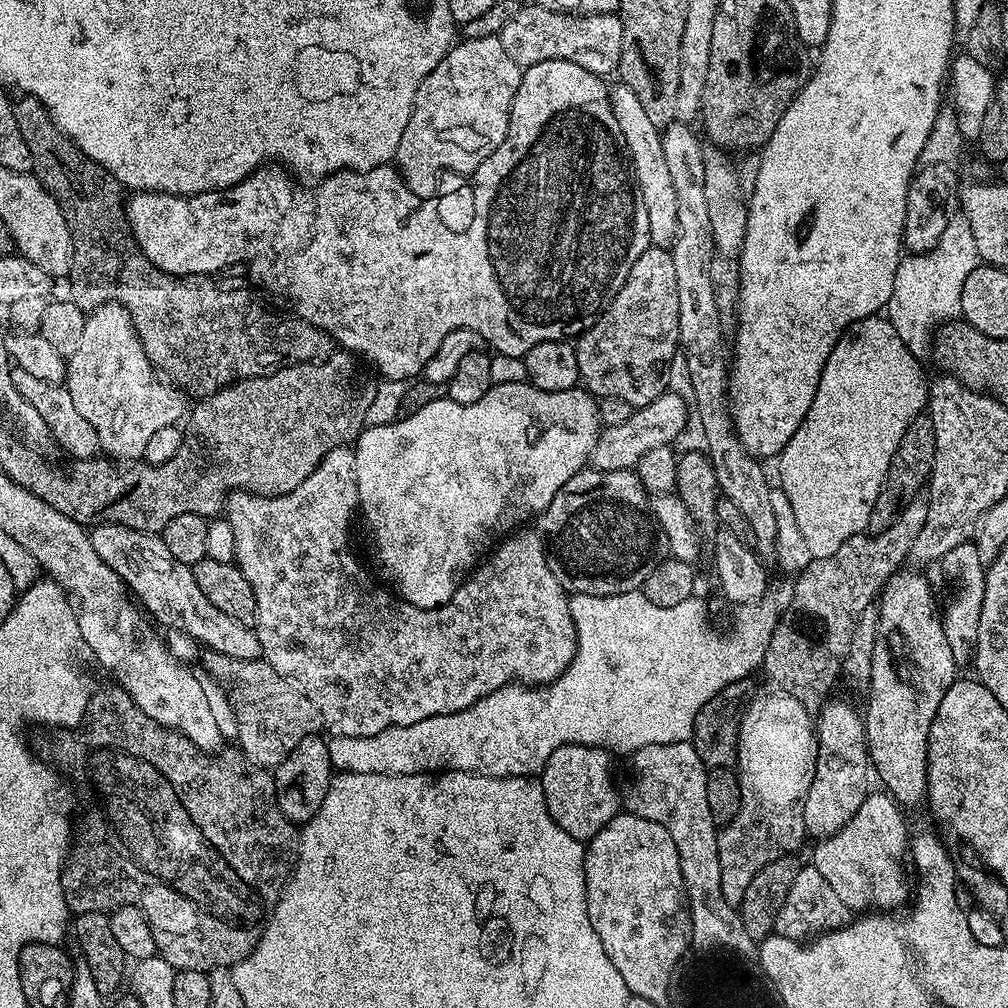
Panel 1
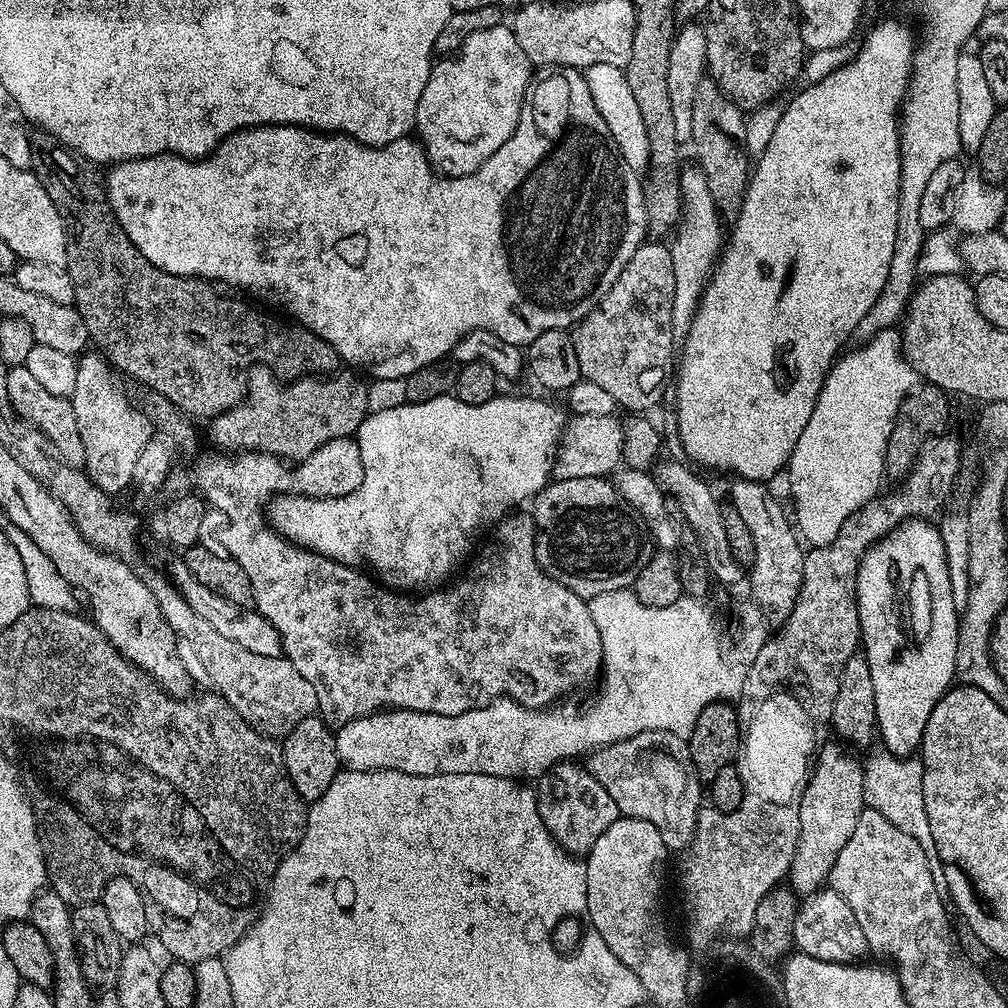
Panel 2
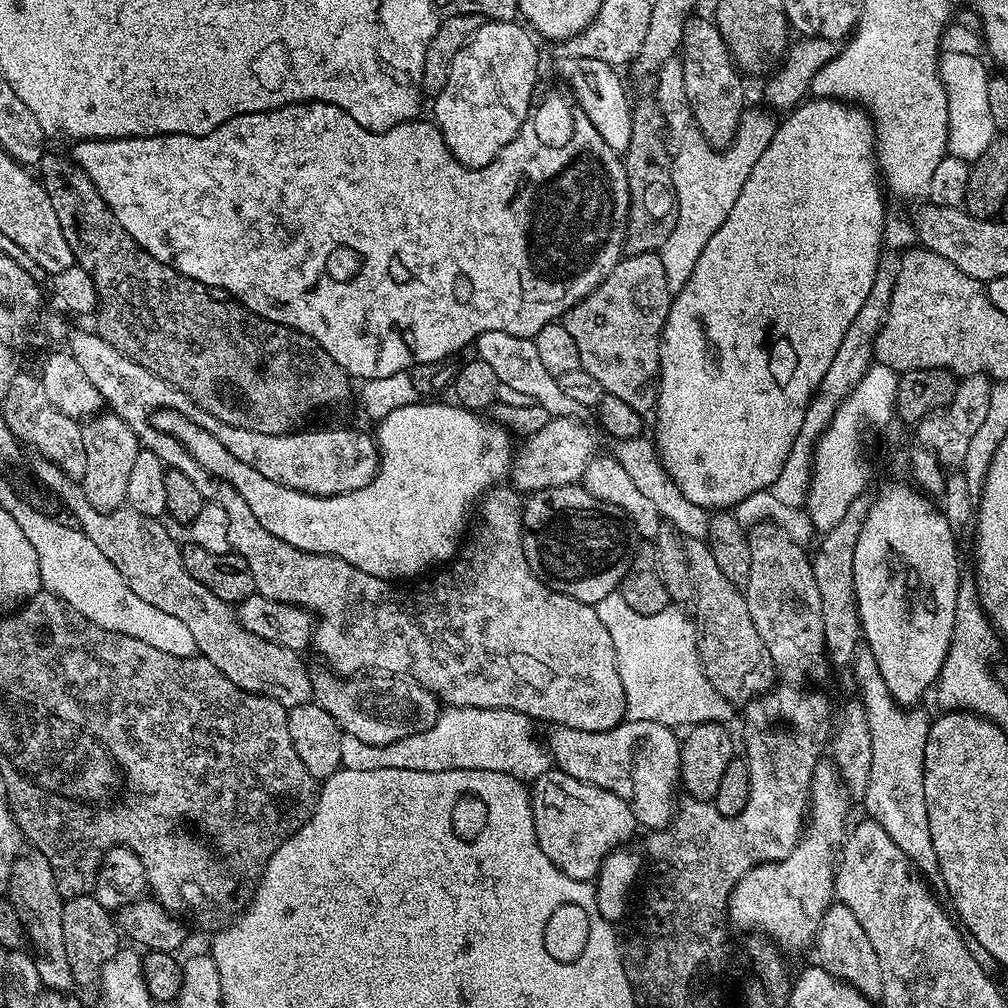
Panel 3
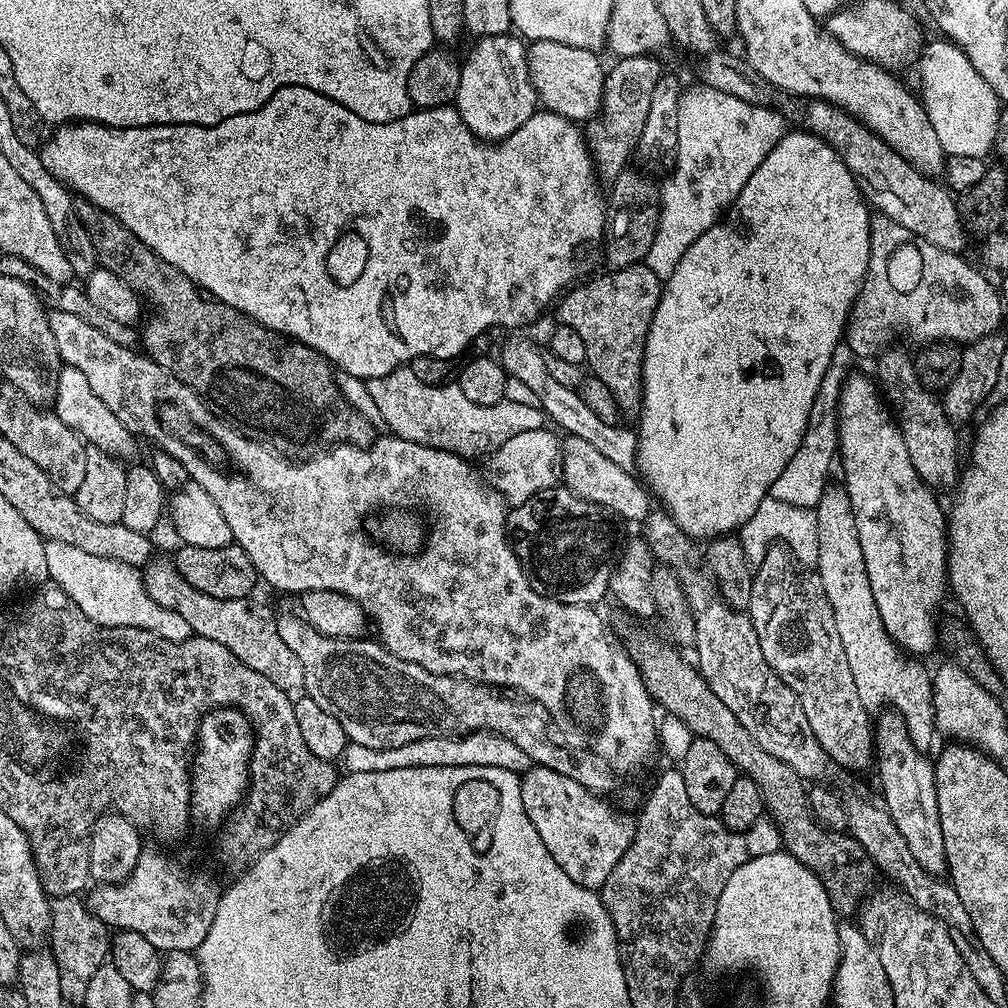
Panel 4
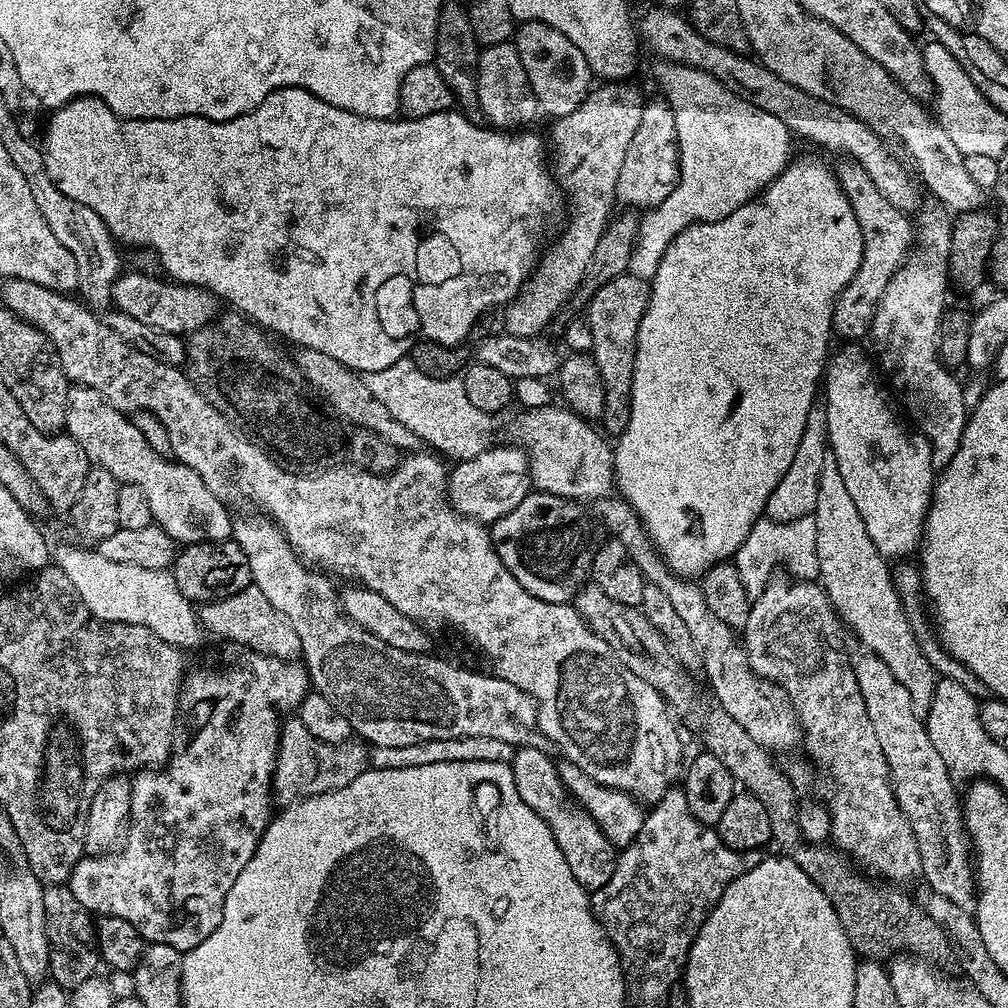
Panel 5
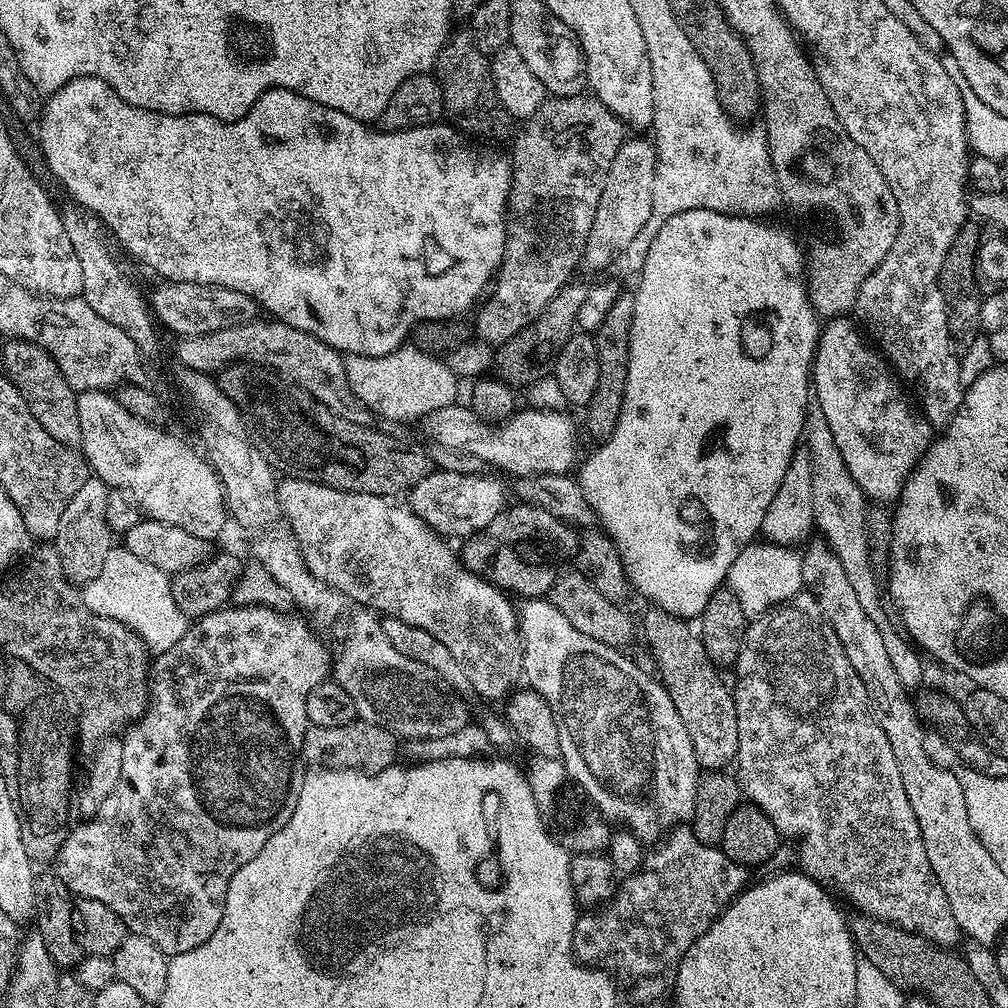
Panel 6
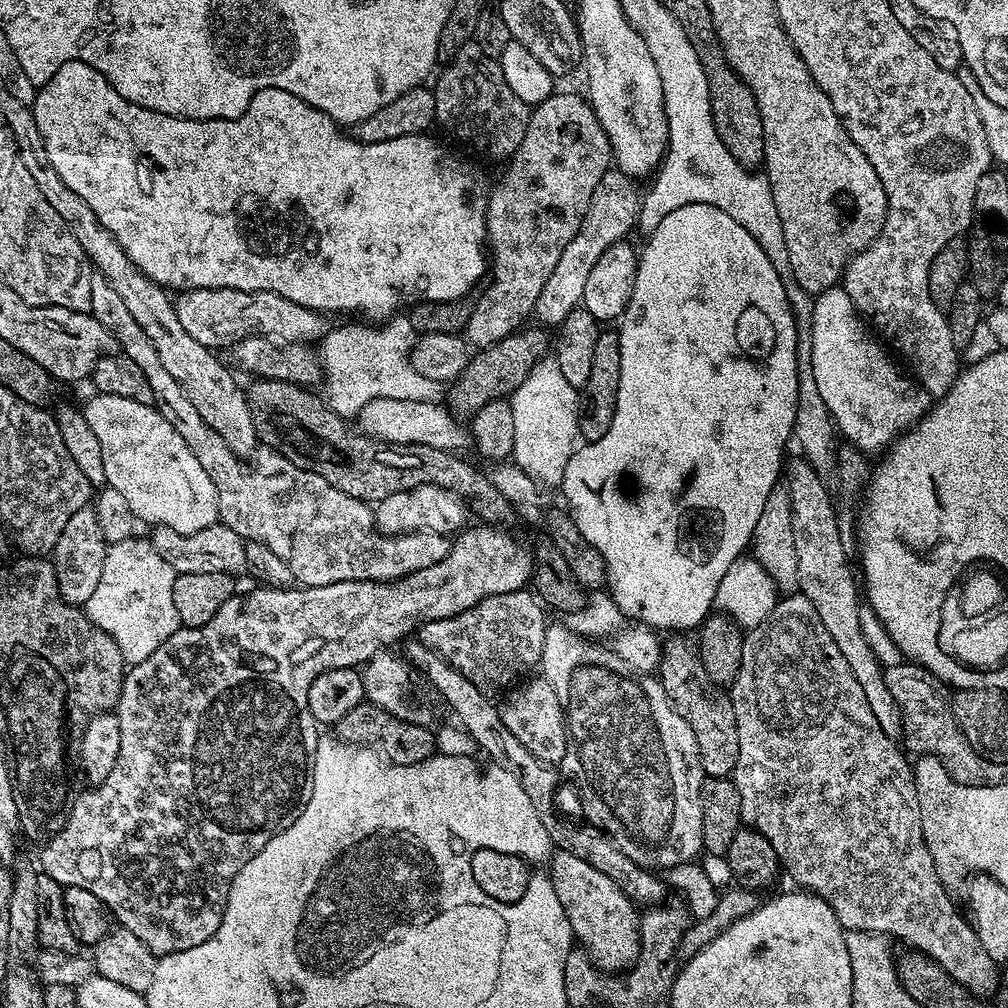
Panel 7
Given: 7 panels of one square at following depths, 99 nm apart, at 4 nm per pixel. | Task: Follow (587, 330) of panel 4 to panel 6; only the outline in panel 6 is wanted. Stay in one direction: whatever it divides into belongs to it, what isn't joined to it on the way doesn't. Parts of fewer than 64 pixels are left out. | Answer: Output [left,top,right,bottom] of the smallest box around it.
[582,294,634,442]

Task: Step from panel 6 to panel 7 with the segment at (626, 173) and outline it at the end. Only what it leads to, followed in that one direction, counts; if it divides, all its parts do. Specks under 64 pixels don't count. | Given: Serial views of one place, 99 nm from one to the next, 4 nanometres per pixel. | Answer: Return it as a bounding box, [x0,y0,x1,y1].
[535,170,642,326]

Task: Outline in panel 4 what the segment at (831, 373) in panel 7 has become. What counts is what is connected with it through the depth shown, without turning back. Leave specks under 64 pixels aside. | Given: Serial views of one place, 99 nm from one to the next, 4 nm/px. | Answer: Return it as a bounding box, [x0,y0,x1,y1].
[838,374,950,658]

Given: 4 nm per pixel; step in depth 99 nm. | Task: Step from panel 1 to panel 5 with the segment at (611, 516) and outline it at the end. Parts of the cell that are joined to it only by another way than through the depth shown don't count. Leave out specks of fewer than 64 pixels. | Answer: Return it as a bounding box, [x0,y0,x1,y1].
[490,490,602,604]

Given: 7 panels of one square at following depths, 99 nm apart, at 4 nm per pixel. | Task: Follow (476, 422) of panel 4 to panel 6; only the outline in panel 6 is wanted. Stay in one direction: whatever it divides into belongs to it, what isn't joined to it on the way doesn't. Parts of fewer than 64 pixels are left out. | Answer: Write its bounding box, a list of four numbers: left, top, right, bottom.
[344,342,458,422]

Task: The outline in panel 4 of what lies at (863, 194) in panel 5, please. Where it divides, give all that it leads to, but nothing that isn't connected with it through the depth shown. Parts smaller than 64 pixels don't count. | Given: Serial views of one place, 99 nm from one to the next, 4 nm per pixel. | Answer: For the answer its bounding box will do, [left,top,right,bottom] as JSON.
[846,215,1005,357]

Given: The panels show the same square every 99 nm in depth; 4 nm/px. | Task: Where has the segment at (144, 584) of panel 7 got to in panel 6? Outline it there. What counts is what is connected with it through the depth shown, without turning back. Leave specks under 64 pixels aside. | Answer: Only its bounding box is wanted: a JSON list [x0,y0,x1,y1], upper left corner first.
[82,546,190,654]

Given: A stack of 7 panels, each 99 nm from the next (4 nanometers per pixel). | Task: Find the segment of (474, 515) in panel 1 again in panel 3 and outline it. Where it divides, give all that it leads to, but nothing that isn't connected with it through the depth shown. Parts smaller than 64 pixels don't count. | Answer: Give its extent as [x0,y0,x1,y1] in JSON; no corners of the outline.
[208,402,514,582]

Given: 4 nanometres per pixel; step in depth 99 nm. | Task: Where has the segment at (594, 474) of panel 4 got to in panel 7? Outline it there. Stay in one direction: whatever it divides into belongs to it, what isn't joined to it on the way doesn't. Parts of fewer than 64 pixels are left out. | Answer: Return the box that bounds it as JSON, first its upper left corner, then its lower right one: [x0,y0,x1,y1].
[358,398,470,452]

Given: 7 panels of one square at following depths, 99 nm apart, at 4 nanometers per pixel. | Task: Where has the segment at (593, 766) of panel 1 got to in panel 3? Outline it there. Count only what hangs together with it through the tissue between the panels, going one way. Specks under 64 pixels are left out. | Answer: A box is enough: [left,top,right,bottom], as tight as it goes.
[531,770,638,881]

